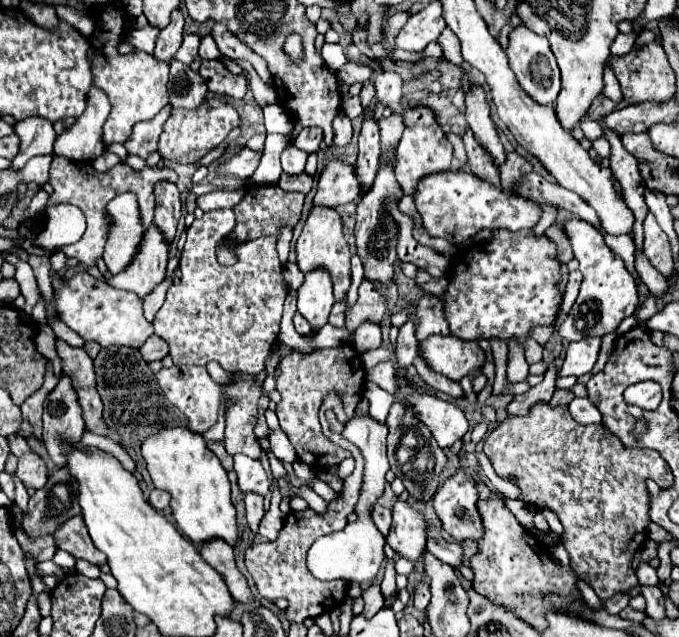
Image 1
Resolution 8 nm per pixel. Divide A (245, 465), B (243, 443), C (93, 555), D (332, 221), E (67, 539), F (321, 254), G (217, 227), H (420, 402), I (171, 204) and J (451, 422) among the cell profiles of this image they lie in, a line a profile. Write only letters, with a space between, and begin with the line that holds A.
A
B
C E
D F
G
H J
I

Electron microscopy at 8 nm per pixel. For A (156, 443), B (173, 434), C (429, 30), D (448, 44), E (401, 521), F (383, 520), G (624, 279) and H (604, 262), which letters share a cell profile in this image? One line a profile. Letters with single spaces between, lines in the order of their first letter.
A B
C
D
E
F
G H

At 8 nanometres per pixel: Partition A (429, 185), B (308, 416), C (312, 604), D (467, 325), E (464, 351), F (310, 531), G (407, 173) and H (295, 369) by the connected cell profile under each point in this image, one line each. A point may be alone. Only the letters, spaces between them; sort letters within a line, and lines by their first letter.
A
B H
C F
D
E
G

